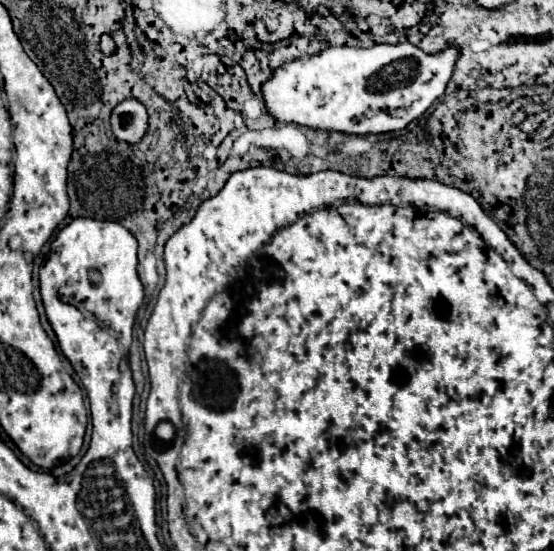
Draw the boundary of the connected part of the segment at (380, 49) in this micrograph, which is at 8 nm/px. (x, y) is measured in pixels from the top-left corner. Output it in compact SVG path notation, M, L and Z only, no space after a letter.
M376 44L372 48L328 48L308 58L292 60L290 64L274 70L272 78L264 82L264 102L268 112L280 122L310 126L316 130L338 130L346 134L378 134L406 128L412 120L420 118L442 94L460 58L460 48L448 44L436 54L424 54L414 44Z

